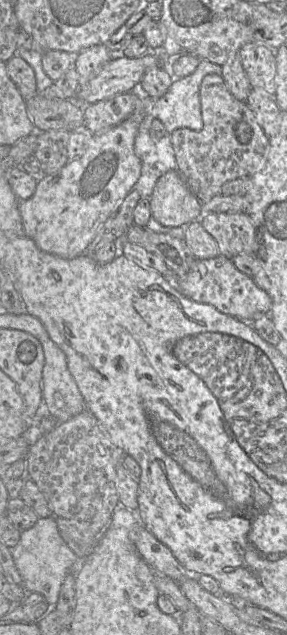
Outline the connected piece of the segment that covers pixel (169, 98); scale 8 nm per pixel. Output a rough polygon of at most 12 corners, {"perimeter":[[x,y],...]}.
{"perimeter":[[200,60],[161,98],[145,98],[134,150],[141,175],[133,189],[150,198],[177,169],[173,131],[203,129],[200,86],[222,67]]}

